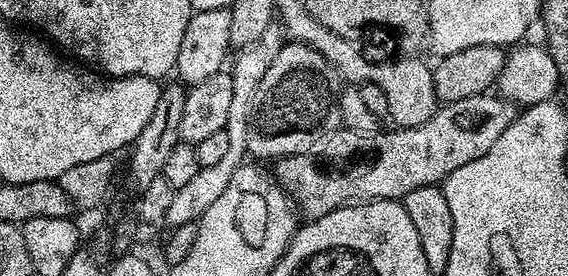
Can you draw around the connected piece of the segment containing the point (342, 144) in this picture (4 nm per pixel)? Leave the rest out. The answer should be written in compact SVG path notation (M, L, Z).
M495 93L465 97L465 101L453 101L442 104L433 113L425 125L390 129L378 129L372 133L340 129L332 135L325 136L313 151L287 155L283 159L274 160L273 178L291 197L292 204L300 212L307 214L308 220L325 217L325 213L335 211L338 207L346 207L353 203L370 203L372 199L402 200L403 197L421 186L442 184L443 180L453 173L453 169L461 169L461 165L469 165L469 161L477 161L493 144L509 129L509 125L517 118L516 104Z

